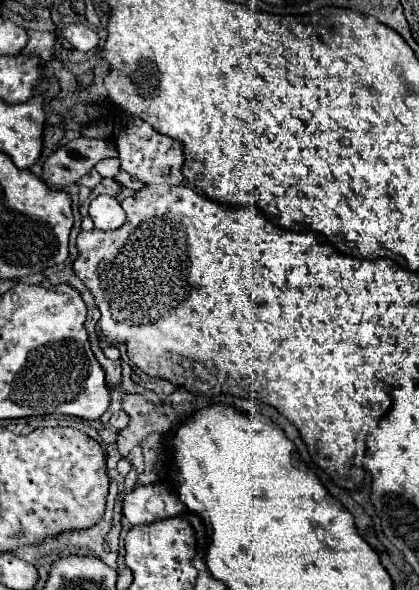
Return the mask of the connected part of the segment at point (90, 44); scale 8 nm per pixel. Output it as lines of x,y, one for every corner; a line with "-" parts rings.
72,24
72,26
64,28
64,36
76,50
82,52
97,48
100,40
94,30
90,30
90,28
82,26
82,24

